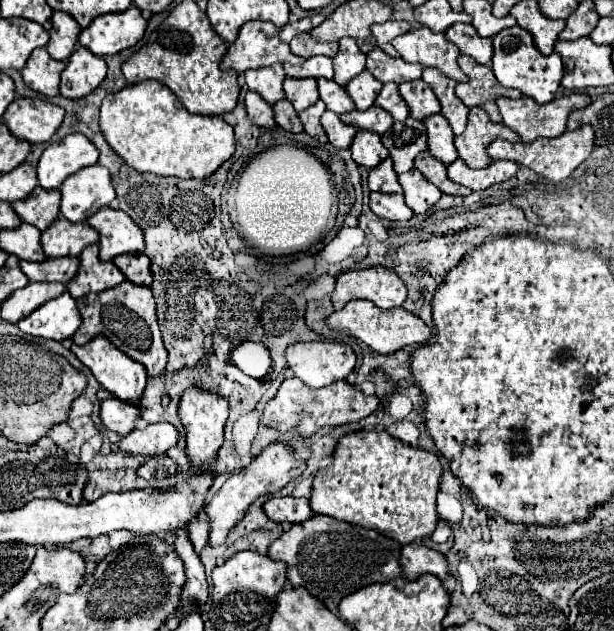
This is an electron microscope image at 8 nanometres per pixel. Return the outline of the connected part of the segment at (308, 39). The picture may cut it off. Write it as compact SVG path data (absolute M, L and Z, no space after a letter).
M309 33L293 37L289 45L291 45L291 51L295 55L301 55L305 59L315 57L315 55L327 55L327 57L335 57L337 55L337 43L319 43Z

